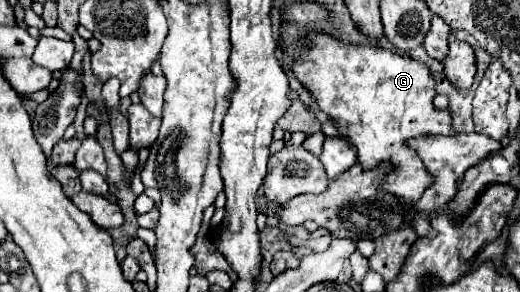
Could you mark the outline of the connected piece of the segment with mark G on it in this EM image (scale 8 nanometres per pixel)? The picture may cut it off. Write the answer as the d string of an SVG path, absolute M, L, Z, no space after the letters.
M315 35L313 43L309 45L309 51L301 53L301 57L293 61L293 73L313 93L321 111L325 111L339 125L345 139L357 147L359 163L363 165L363 169L373 169L383 159L393 161L395 171L389 173L387 183L383 183L383 187L387 187L389 193L401 197L403 203L419 199L419 195L431 185L431 175L425 171L425 165L421 163L417 153L405 145L405 139L419 135L453 135L449 109L439 111L433 107L435 81L427 67L409 57L395 55L387 49L343 45L333 37Z

